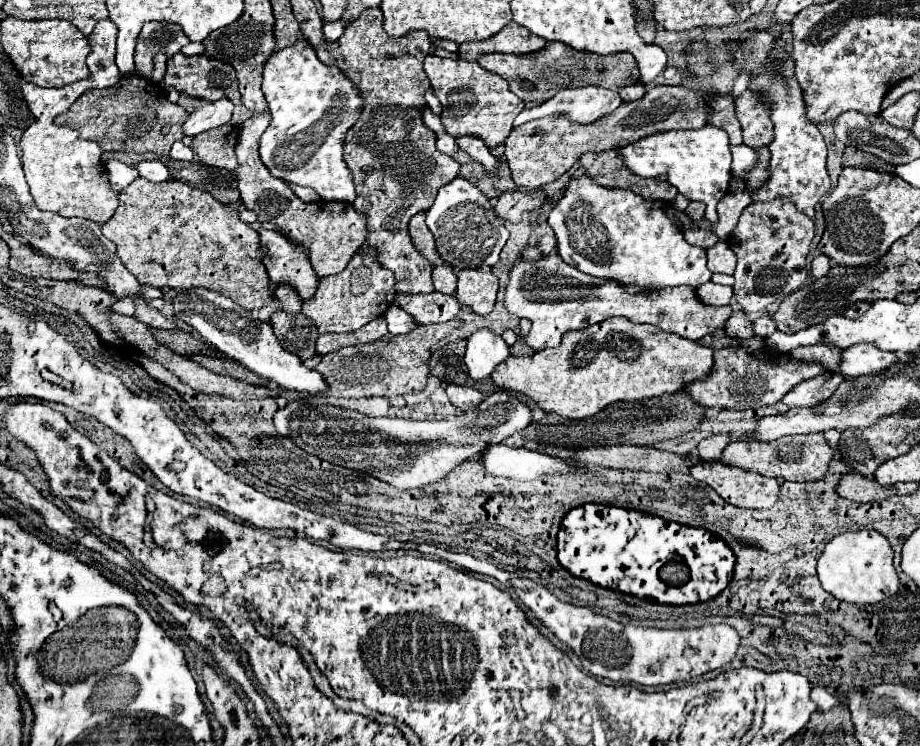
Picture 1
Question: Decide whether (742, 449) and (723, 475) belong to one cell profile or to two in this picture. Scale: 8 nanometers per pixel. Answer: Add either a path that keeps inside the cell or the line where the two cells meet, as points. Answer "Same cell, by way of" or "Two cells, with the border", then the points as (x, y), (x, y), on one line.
Two cells, with the border (720, 461), (723, 464), (728, 464), (729, 466), (738, 466), (739, 468), (744, 468), (748, 471), (758, 472), (763, 476), (778, 479), (781, 482)

